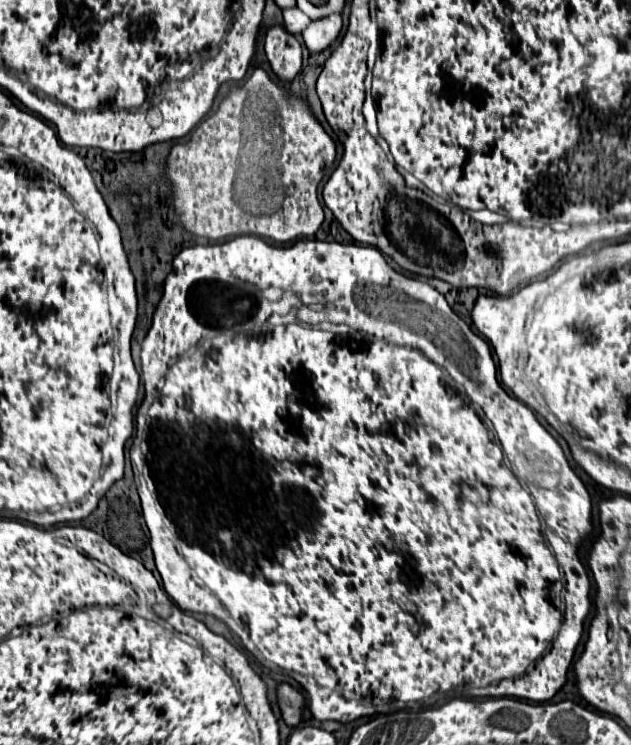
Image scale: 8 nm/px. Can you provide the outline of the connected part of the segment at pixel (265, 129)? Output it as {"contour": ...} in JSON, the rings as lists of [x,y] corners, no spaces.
{"contour":[[[257,68],[245,86],[233,88],[219,104],[219,110],[193,130],[189,142],[171,148],[165,174],[171,184],[175,210],[189,232],[209,240],[255,234],[285,244],[313,236],[319,230],[323,208],[317,198],[317,186],[333,162],[335,142],[311,116],[309,104],[291,96],[265,70]]]}

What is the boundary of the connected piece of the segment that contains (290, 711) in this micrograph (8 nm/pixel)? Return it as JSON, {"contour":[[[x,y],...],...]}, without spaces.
{"contour":[[[281,684],[277,690],[277,698],[279,698],[279,708],[283,712],[283,720],[287,722],[287,726],[297,728],[301,724],[301,716],[305,710],[305,696],[293,686]]]}

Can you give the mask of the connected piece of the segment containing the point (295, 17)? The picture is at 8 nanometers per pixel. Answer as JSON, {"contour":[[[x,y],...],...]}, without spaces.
{"contour":[[[299,8],[283,10],[283,18],[285,18],[285,28],[291,34],[301,34],[309,26],[309,22],[311,22]]]}

